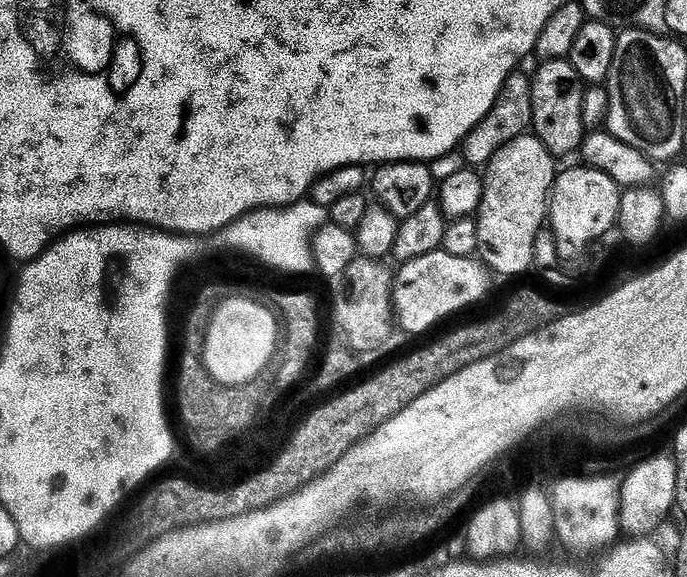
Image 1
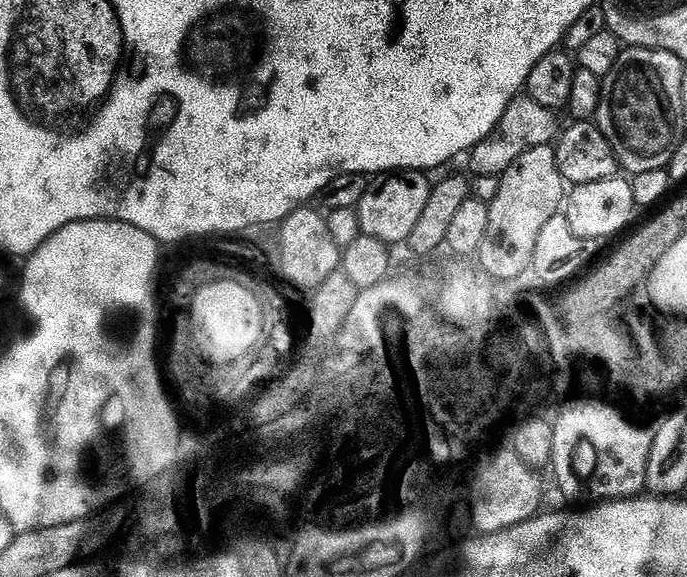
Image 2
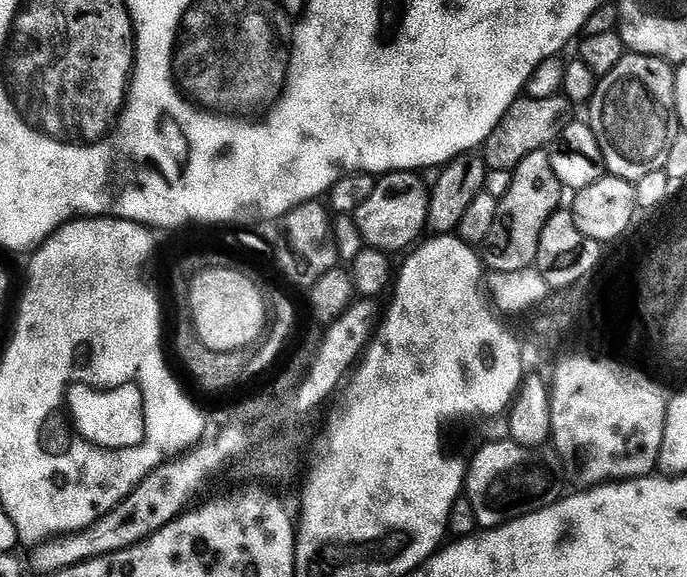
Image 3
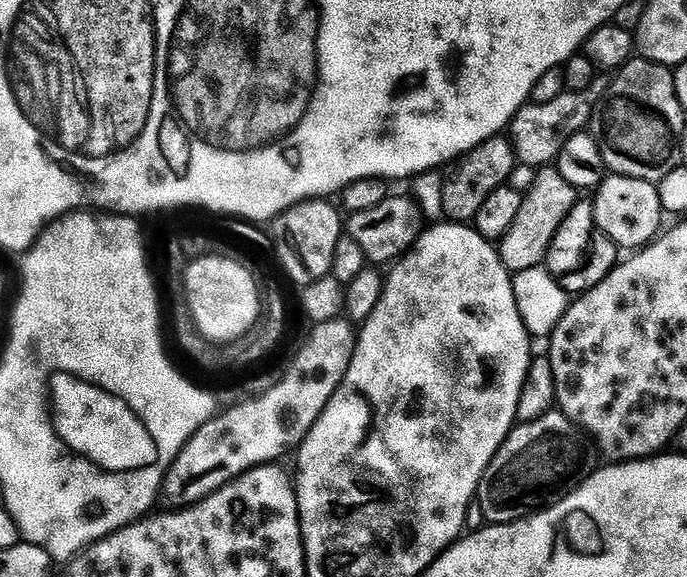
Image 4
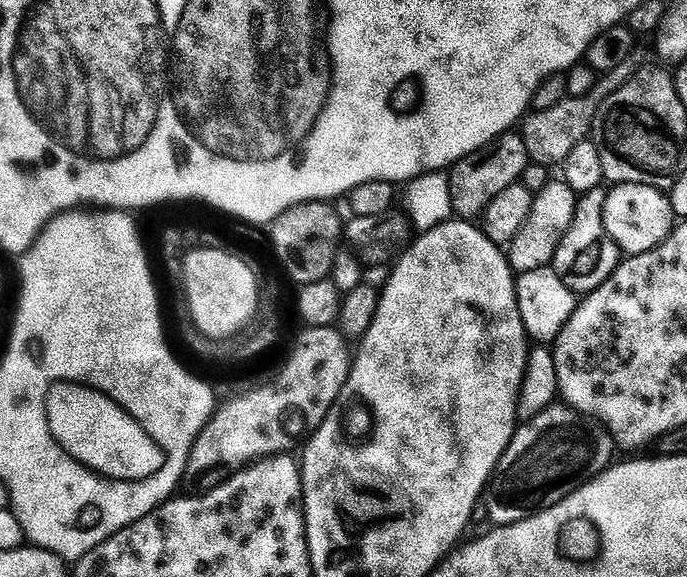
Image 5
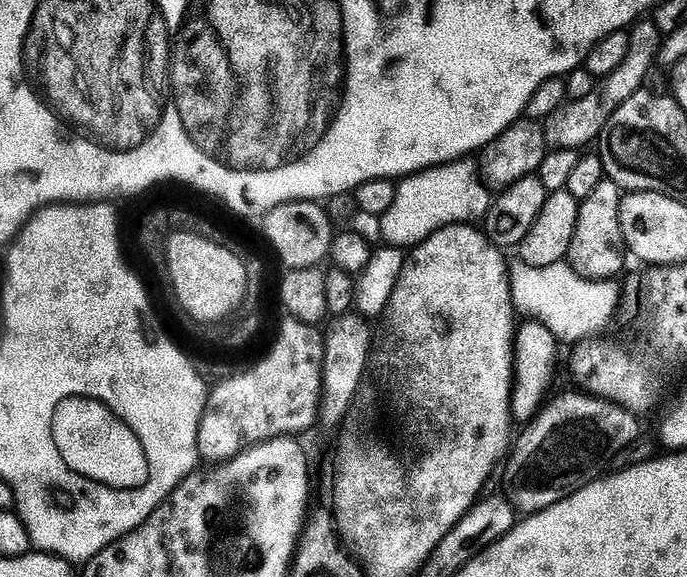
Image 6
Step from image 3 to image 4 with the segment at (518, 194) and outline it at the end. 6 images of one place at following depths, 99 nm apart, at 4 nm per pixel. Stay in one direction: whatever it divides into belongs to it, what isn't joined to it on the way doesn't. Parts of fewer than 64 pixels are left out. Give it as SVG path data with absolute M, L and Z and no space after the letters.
M545 166L537 171L533 184L522 197L524 200L518 216L514 218L514 226L510 226L498 242L500 260L512 274L543 265L558 226L562 226L566 214L574 210L578 189L562 178L559 167Z

